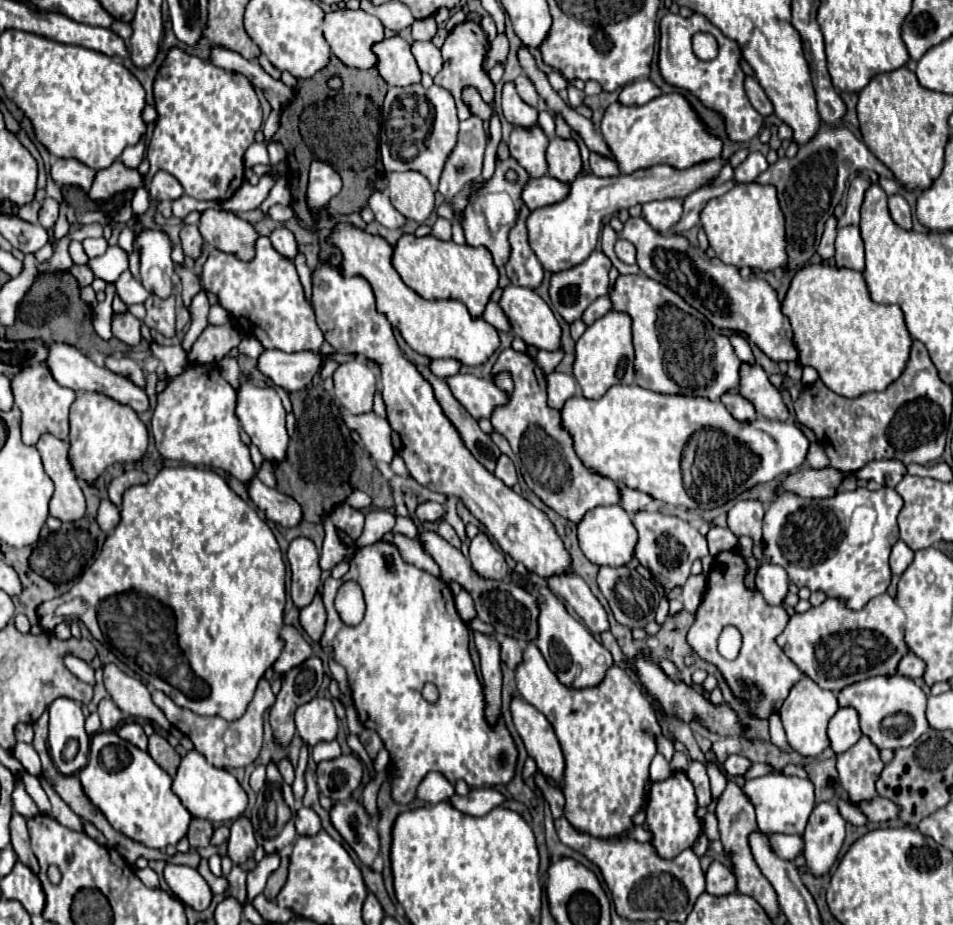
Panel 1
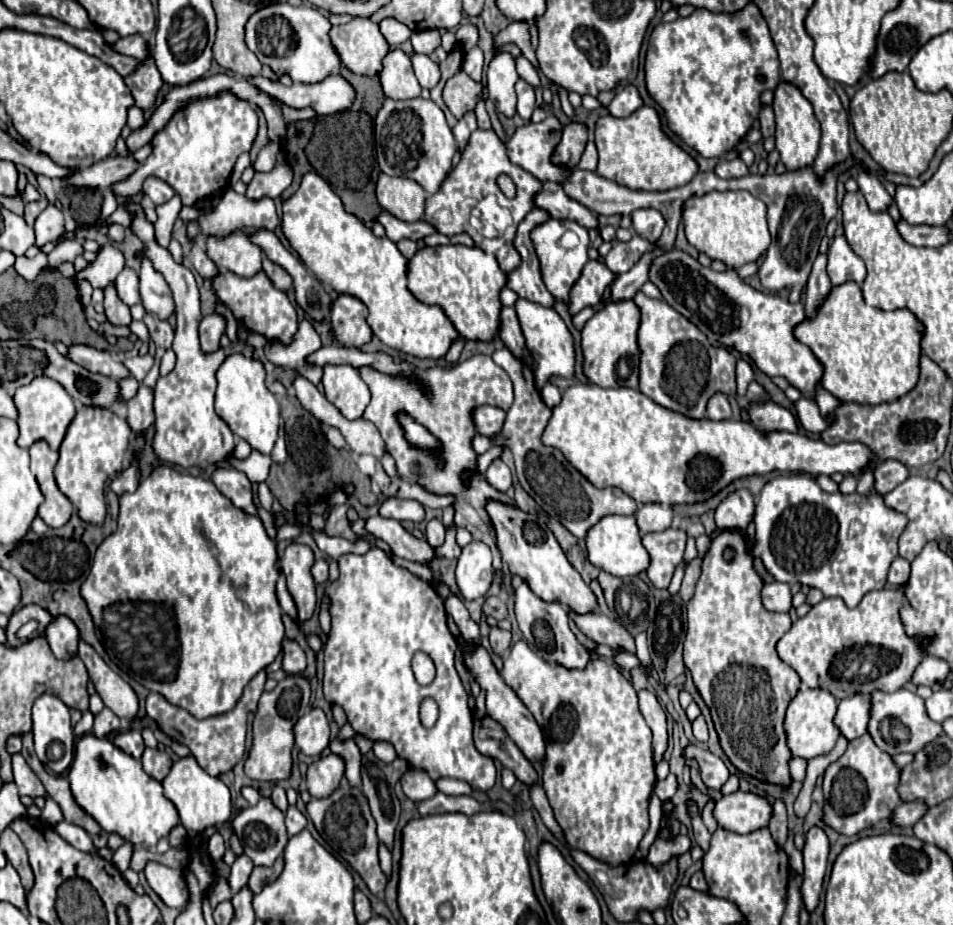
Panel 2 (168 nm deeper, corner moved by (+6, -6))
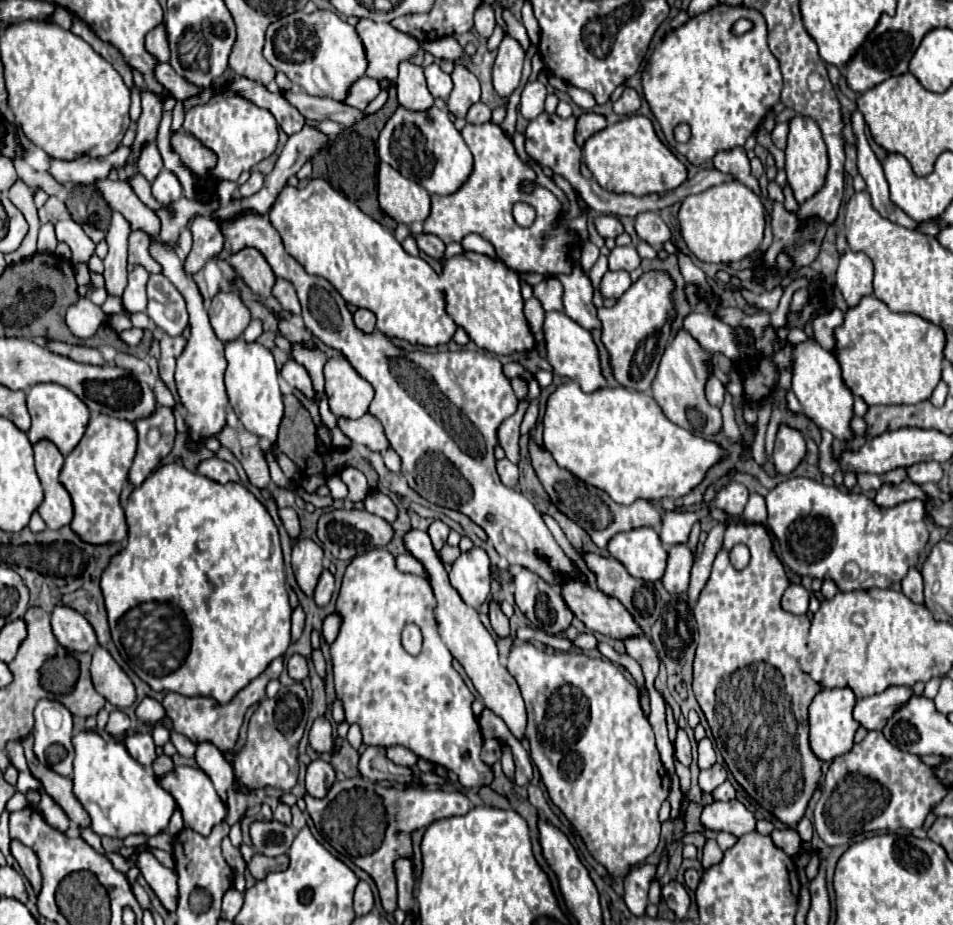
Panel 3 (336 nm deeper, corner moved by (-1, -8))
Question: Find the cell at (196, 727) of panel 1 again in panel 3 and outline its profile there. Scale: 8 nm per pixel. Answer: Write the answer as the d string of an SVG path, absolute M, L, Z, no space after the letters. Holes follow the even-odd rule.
M282 658L274 660L266 672L262 672L262 676L258 676L256 680L252 680L230 704L226 706L220 706L216 704L214 700L210 698L186 698L186 696L178 696L178 694L172 694L168 692L166 698L162 700L162 706L166 710L166 716L172 720L174 724L174 730L184 734L186 738L190 738L194 744L202 744L202 742L212 742L222 754L228 754L234 750L236 742L238 742L238 734L240 734L240 728L244 724L244 716L248 712L248 708L252 704L258 704L266 698L266 684L272 680L272 678L278 678L282 672Z

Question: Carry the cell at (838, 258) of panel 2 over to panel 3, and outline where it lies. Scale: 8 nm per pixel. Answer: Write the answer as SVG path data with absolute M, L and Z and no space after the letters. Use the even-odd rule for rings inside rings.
M846 250L840 256L840 264L836 270L836 286L842 292L848 306L858 304L862 296L872 294L872 276L874 266L864 252Z

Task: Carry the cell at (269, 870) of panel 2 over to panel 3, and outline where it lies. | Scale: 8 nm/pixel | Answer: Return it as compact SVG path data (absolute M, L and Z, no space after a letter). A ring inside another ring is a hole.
M254 854L254 858L248 864L250 874L260 882L264 880L270 872L282 872L288 868L288 856L276 856L276 858L266 858L266 856L258 856Z

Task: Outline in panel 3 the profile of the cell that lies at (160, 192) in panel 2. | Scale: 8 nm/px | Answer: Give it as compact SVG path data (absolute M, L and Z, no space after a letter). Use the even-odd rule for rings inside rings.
M162 170L156 176L156 180L152 182L152 194L162 206L166 206L166 204L172 204L174 200L178 200L178 196L182 196L182 186L172 172Z

